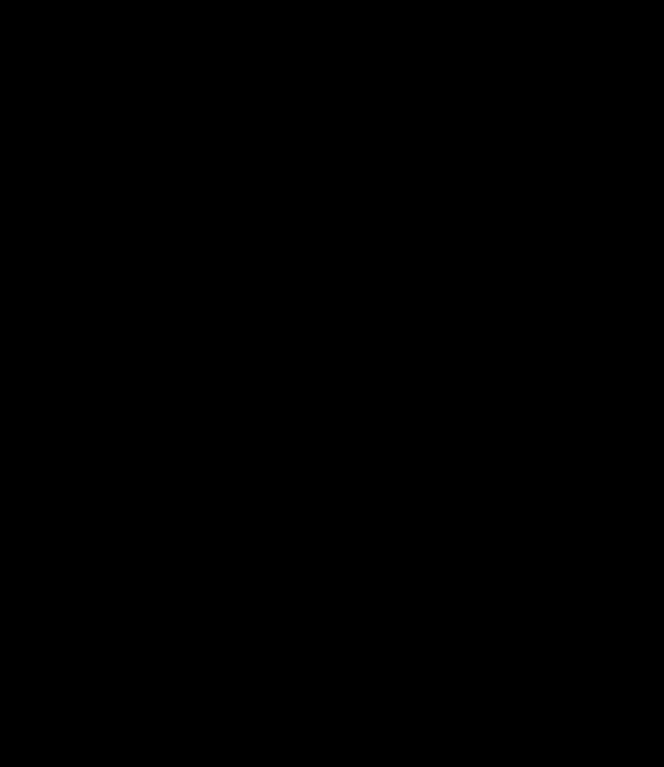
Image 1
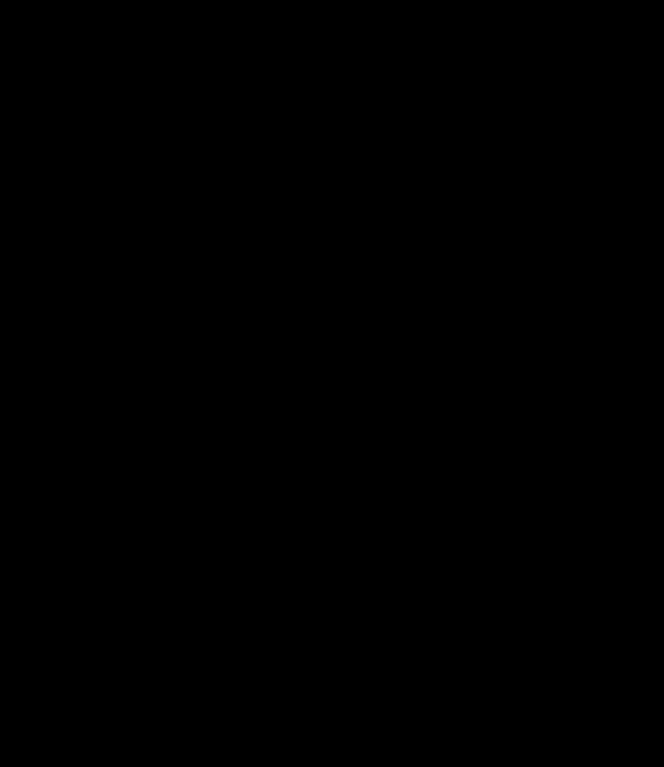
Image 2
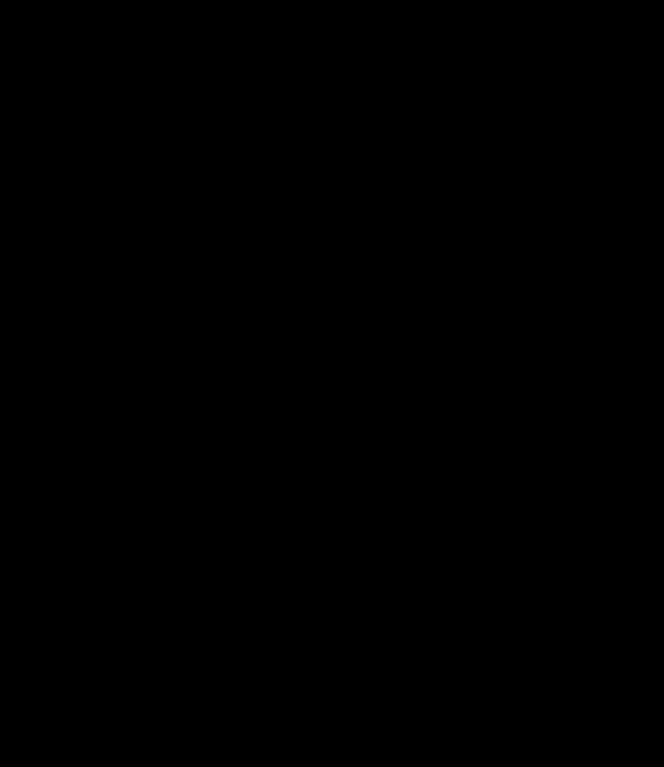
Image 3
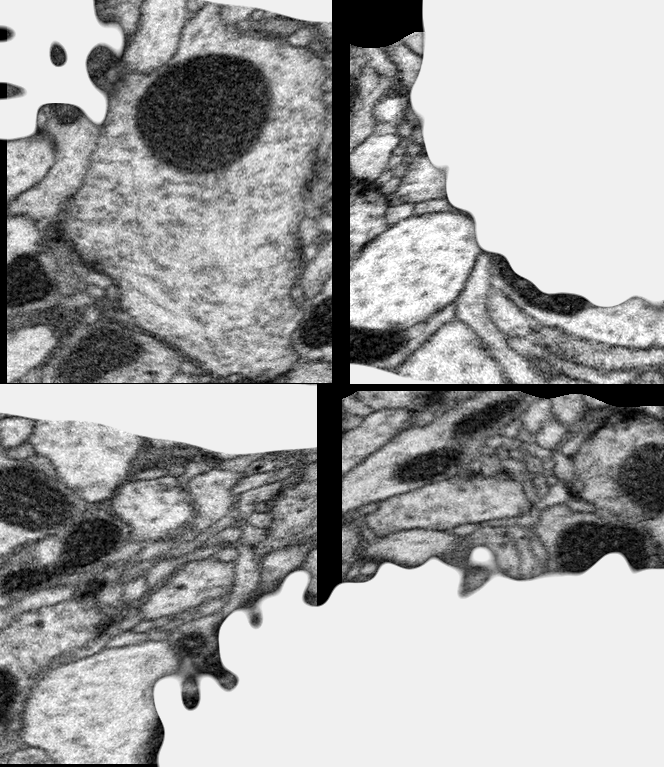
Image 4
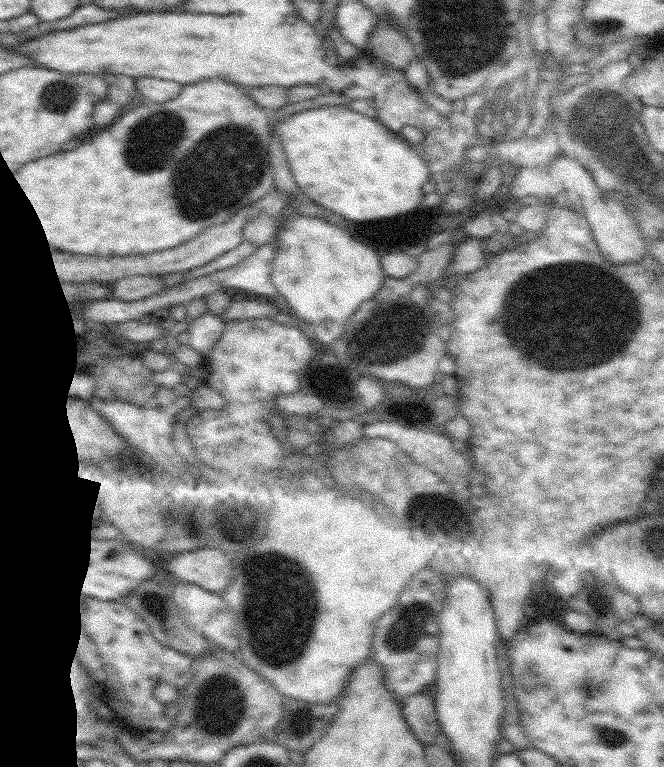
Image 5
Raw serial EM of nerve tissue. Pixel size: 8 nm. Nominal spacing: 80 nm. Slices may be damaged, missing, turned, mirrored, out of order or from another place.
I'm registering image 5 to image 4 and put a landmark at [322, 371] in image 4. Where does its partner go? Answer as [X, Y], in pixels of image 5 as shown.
[487, 578]

